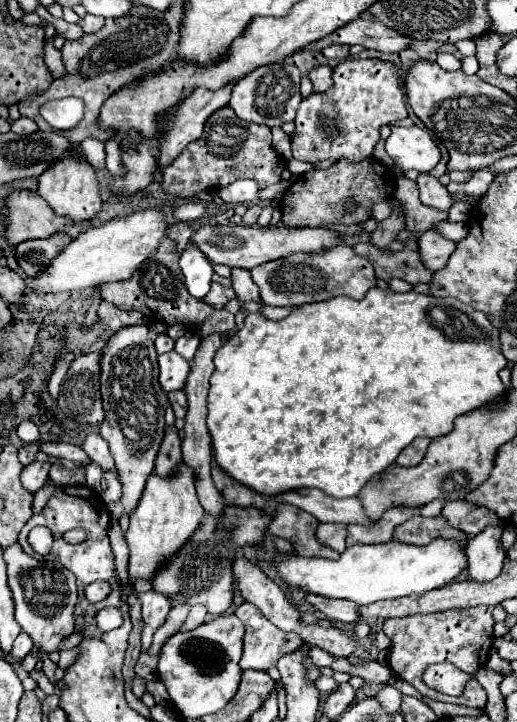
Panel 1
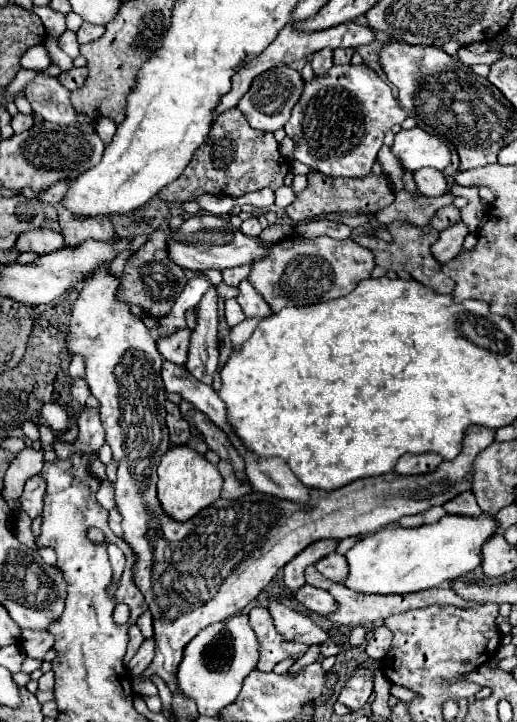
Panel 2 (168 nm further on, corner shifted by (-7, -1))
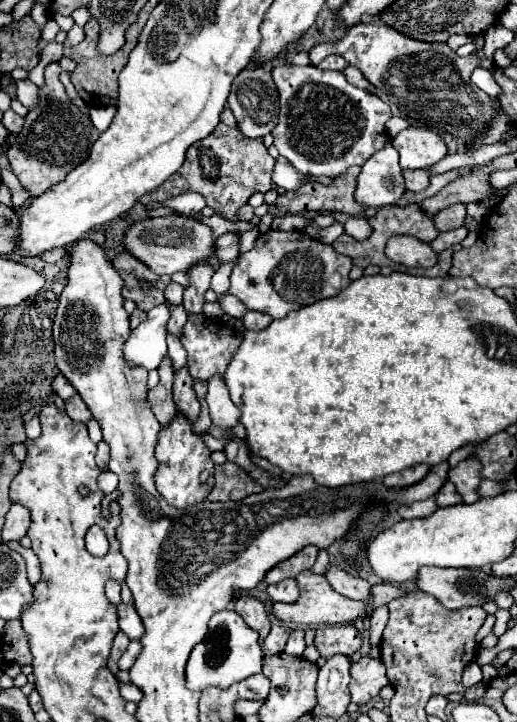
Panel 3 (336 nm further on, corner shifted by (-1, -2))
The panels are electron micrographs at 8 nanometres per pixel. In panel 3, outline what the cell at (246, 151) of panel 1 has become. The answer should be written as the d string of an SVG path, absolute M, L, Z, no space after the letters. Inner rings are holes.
M229 107L223 109L221 113L221 121L219 125L213 129L213 133L201 141L197 141L197 145L189 147L189 153L185 155L185 163L181 165L181 169L169 177L169 181L165 181L165 185L159 185L149 197L151 201L165 201L169 197L181 195L185 191L195 191L201 193L207 201L207 205L211 209L215 209L215 213L223 219L229 221L237 221L237 211L247 203L247 199L261 191L265 193L269 187L261 187L263 183L271 181L271 171L273 171L273 161L257 161L257 157L253 155L255 151L265 151L263 139L247 139L237 135L237 123L235 117L231 113ZM251 153L251 157L249 157ZM179 177L183 177L185 181L179 181Z

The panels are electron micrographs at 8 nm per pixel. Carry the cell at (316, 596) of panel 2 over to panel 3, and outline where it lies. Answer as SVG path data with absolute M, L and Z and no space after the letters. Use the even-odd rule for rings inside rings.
M295 579L289 581L279 581L275 585L267 587L267 595L271 601L281 601L281 603L293 603L299 597L299 587Z

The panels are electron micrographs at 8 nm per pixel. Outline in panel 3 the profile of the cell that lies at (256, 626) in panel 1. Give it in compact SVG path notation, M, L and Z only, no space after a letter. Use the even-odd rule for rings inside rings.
M237 595L235 597L235 611L245 619L245 623L251 629L255 629L259 633L259 639L261 641L267 637L267 633L269 633L267 609L265 609L265 605L259 599L255 599L251 595L247 595L247 597Z

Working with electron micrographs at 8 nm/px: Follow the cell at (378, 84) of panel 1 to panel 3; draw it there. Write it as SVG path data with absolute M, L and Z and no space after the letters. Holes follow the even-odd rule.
M285 63L273 67L271 75L281 103L273 145L301 175L337 177L353 165L361 167L373 153L385 147L389 105L377 95L347 83L343 73L321 71L315 65L297 67Z

